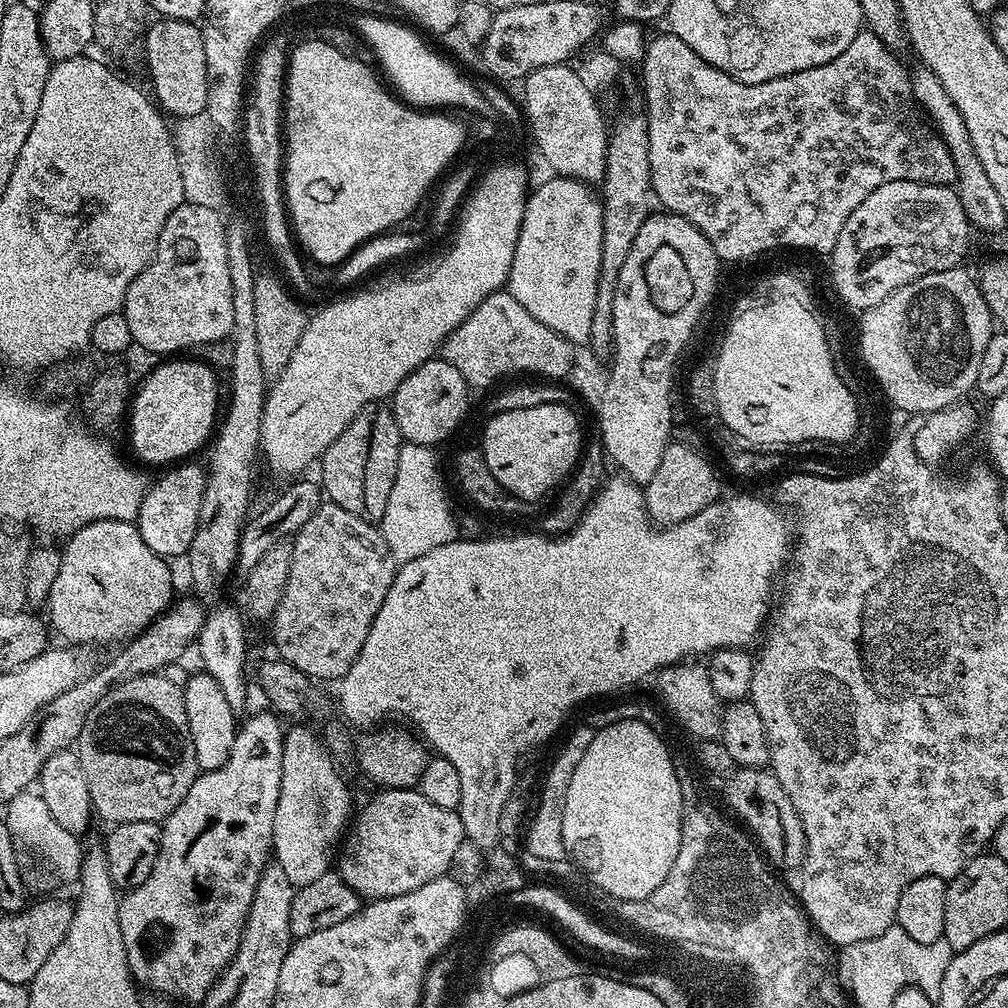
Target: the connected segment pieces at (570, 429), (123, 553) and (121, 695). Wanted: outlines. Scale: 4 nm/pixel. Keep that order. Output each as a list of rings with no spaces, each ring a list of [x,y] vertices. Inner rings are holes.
[[[564,402],[540,403],[528,409],[497,411],[496,416],[490,417],[488,425],[484,428],[482,451],[486,458],[486,466],[490,466],[490,474],[494,474],[494,478],[498,478],[500,485],[522,502],[540,500],[555,484],[563,485],[581,459],[580,420],[567,406],[568,404]]]
[[[99,520],[98,522],[90,522],[86,526],[82,526],[82,530],[78,530],[73,536],[67,537],[66,543],[63,545],[60,565],[58,566],[58,578],[54,578],[54,582],[50,586],[50,594],[46,601],[46,609],[52,615],[51,627],[61,632],[68,641],[73,645],[76,644],[112,644],[117,642],[127,642],[136,637],[145,628],[151,626],[152,621],[162,616],[174,603],[174,595],[172,596],[172,572],[168,569],[169,561],[163,556],[154,554],[154,550],[150,550],[150,546],[146,546],[146,542],[142,542],[142,534],[136,529],[135,523],[127,520]]]
[[[151,674],[136,676],[128,681],[123,681],[110,690],[94,710],[90,711],[82,726],[80,739],[74,744],[74,751],[82,762],[82,771],[86,773],[86,790],[90,794],[93,813],[104,820],[109,820],[109,825],[115,826],[122,822],[146,822],[147,820],[163,821],[172,811],[190,794],[190,786],[194,786],[198,775],[196,759],[194,758],[194,742],[190,742],[190,726],[186,722],[186,702],[184,701],[184,689],[174,686],[163,674]]]

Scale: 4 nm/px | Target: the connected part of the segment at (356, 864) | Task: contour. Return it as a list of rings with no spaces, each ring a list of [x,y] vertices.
[[[385,788],[377,793],[361,812],[359,809],[355,813],[338,852],[338,874],[346,886],[369,901],[413,892],[418,886],[426,886],[426,882],[445,875],[451,869],[459,844],[466,838],[459,811],[433,806],[416,788]]]

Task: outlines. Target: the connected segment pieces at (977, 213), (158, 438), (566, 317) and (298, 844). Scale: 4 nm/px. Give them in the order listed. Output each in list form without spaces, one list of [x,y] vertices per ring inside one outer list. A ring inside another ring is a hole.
[[[923,66],[917,67],[917,69],[917,72],[911,73],[912,93],[917,105],[930,117],[935,131],[940,133],[944,145],[948,147],[954,158],[956,167],[954,187],[957,194],[960,195],[960,201],[968,215],[968,223],[973,229],[981,228],[984,232],[996,232],[1006,220],[1006,213],[1002,210],[1002,198],[998,198],[998,190],[994,190],[994,182],[990,182],[990,178],[986,176],[986,170],[982,168],[982,162],[978,160],[978,154],[970,140],[966,122],[962,118],[962,114],[958,112],[958,106],[954,106],[954,102],[950,100],[950,94],[946,94],[946,90],[942,90],[942,82],[938,82],[934,73]]]
[[[168,358],[165,364],[160,364],[144,380],[140,389],[135,389],[130,400],[130,415],[127,417],[128,432],[132,435],[132,448],[140,460],[148,464],[164,464],[172,466],[177,462],[189,459],[191,452],[203,449],[209,443],[214,429],[218,424],[216,403],[220,400],[220,388],[216,385],[217,373],[209,368],[203,360],[180,360],[184,358]]]
[[[557,175],[551,179],[535,185],[528,197],[506,288],[542,326],[550,326],[573,346],[584,346],[591,338],[602,262],[604,206],[601,197],[582,181]]]
[[[288,728],[282,746],[282,788],[278,810],[274,810],[272,850],[275,863],[286,870],[286,878],[297,886],[314,882],[333,867],[338,845],[353,815],[352,792],[336,769],[328,747],[308,728]]]

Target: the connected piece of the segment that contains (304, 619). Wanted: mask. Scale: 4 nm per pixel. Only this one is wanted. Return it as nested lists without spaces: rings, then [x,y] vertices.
[[[331,502],[321,503],[320,507],[313,514],[300,532],[298,532],[291,541],[292,557],[290,558],[290,578],[286,578],[286,590],[282,594],[282,598],[276,607],[276,613],[272,615],[270,627],[272,627],[272,640],[276,643],[279,659],[285,660],[290,666],[294,666],[298,670],[302,670],[313,681],[332,680],[339,681],[350,670],[350,666],[354,662],[354,658],[358,658],[358,654],[362,650],[362,642],[366,642],[366,634],[370,634],[370,626],[374,622],[374,618],[378,614],[378,610],[382,610],[382,602],[386,602],[386,594],[390,594],[390,586],[396,577],[398,561],[392,557],[392,551],[386,546],[384,535],[379,527],[374,524],[368,524],[362,518],[358,518],[354,514],[350,514],[350,510],[342,510],[342,506]]]

